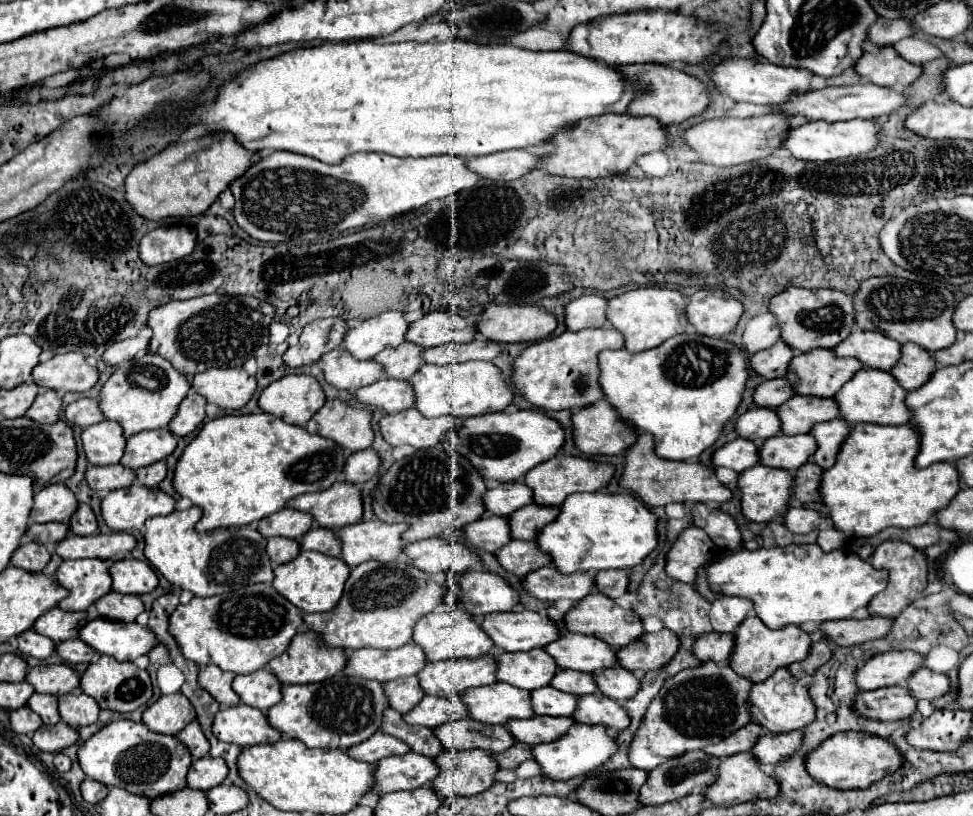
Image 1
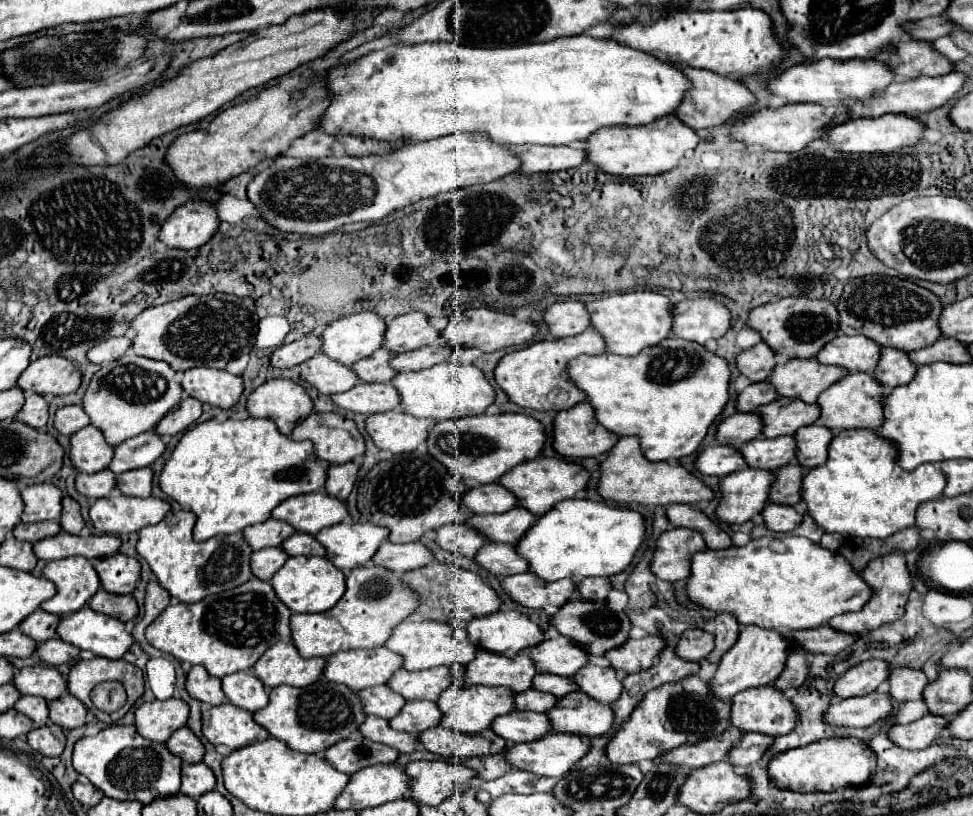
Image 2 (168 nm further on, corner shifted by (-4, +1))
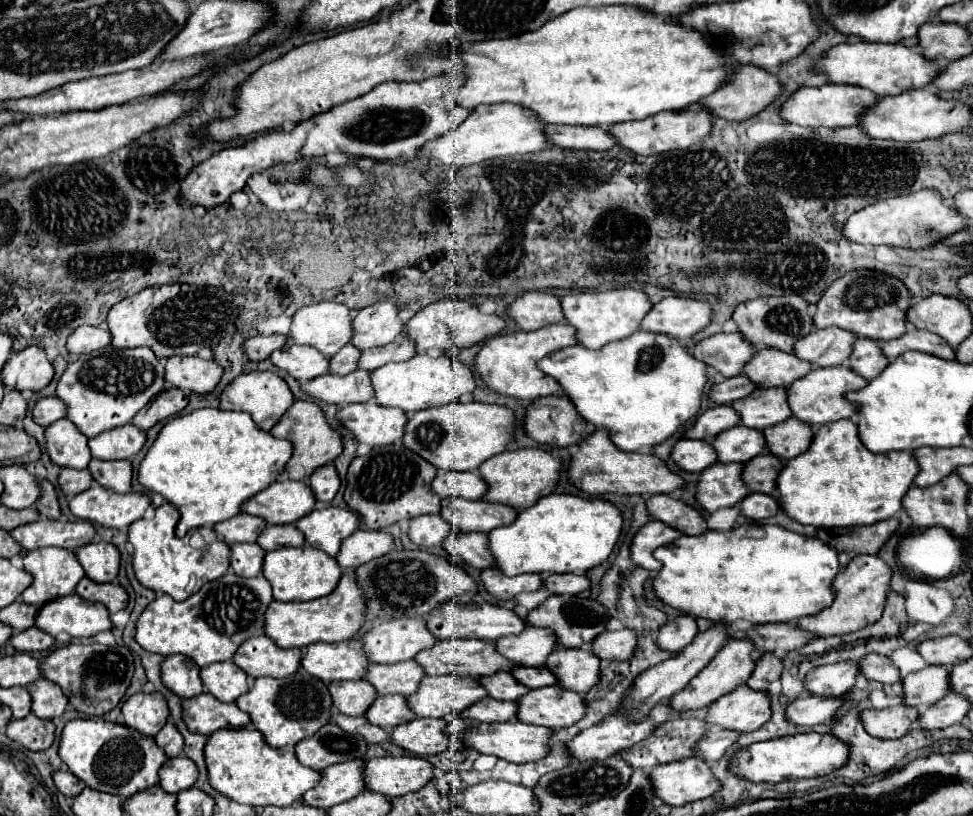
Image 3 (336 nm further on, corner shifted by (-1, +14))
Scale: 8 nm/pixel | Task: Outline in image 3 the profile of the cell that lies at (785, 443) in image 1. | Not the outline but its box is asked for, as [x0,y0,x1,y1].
[712,425,766,463]

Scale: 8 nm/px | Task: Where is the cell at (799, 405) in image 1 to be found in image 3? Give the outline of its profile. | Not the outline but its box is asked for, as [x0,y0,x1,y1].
[734,387,792,431]

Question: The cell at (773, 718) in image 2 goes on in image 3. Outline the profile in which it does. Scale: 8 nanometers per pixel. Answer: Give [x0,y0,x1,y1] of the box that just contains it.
[708,685,772,733]

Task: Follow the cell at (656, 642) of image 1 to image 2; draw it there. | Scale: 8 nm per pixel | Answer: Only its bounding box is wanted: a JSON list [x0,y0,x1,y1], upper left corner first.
[605,636,663,674]

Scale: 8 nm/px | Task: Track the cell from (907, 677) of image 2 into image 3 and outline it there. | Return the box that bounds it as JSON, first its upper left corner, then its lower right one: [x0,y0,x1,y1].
[860,653,902,685]

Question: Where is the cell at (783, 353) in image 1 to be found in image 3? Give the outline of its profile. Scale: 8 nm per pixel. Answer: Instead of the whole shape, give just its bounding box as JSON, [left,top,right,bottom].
[694,333,756,377]

